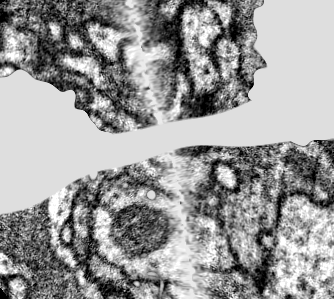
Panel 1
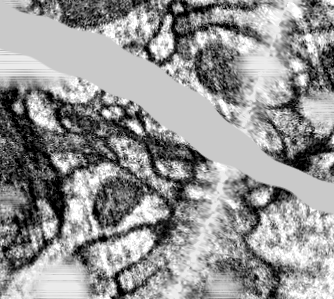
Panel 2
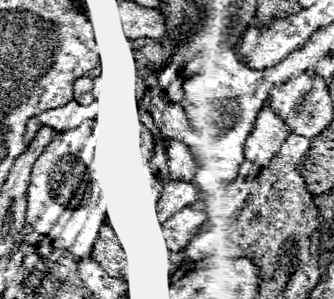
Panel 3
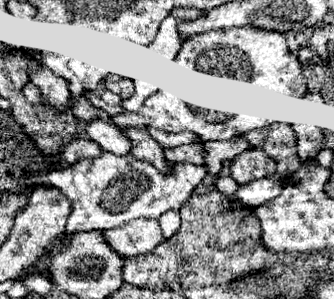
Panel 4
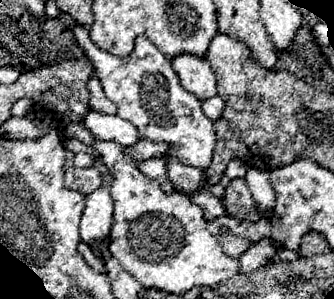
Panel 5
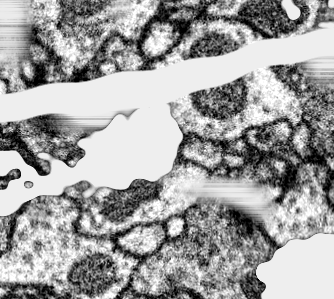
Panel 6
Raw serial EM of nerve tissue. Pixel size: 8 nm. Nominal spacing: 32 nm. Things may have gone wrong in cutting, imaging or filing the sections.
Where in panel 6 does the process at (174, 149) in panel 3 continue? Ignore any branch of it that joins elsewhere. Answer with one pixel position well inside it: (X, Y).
(211, 155)

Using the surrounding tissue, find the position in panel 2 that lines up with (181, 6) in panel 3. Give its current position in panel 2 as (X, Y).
(25, 138)

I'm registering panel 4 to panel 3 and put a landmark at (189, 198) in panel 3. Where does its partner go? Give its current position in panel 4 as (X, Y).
(218, 161)

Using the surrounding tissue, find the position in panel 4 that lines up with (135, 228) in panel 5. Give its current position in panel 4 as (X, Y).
(201, 62)

